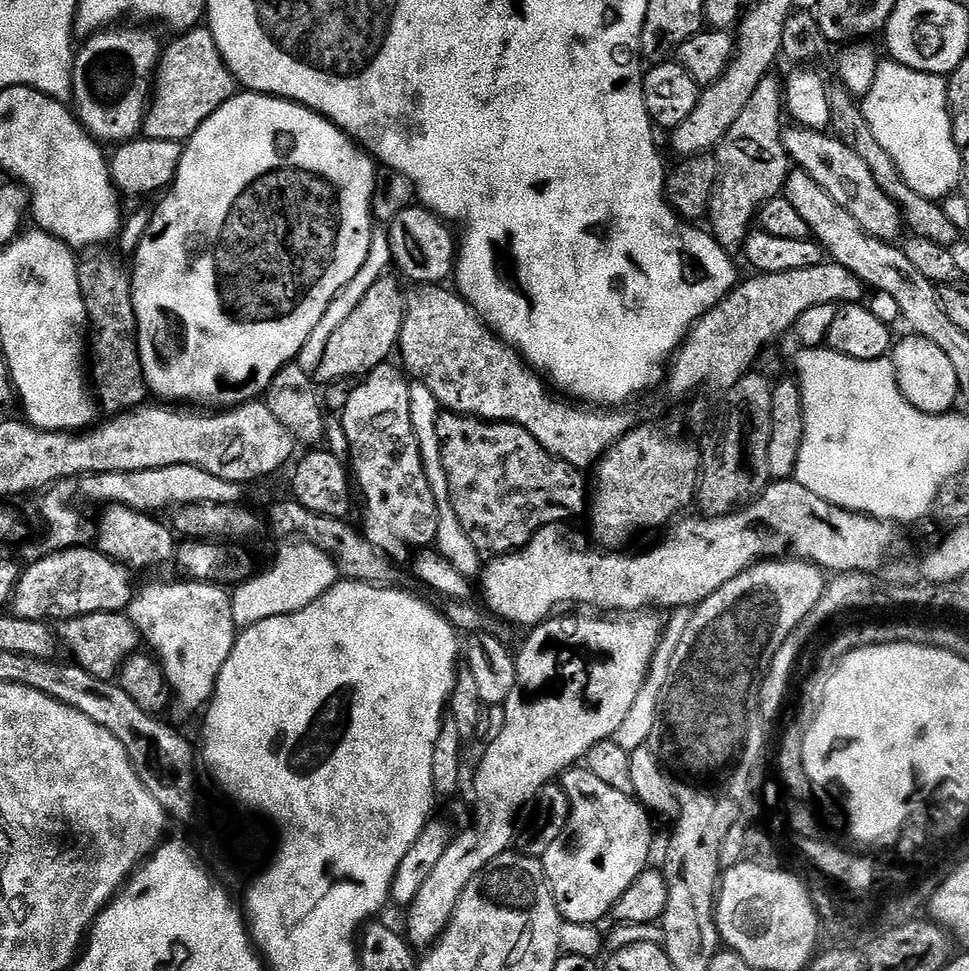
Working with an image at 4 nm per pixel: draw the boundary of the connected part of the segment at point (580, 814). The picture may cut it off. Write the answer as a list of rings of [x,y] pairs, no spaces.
[[[576,766],[565,772],[562,777],[562,783],[564,783],[564,788],[562,784],[562,792],[568,798],[568,807],[570,809],[568,825],[562,830],[560,837],[544,851],[542,857],[544,873],[548,879],[549,886],[552,888],[552,896],[556,899],[561,921],[570,924],[599,925],[601,923],[600,919],[604,915],[607,917],[611,913],[612,908],[618,902],[618,898],[622,898],[622,894],[626,894],[626,890],[630,890],[632,883],[649,867],[648,855],[652,852],[652,824],[648,821],[650,812],[638,799],[633,798],[629,793],[623,792],[622,790],[614,790],[614,786],[606,786],[606,782],[602,782],[602,778],[594,778],[594,774],[584,766]]]

